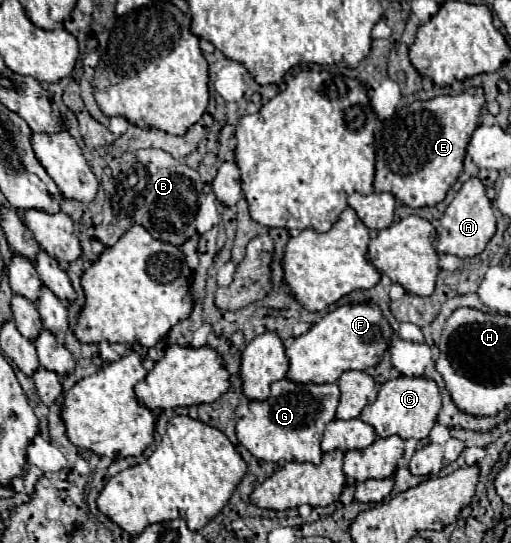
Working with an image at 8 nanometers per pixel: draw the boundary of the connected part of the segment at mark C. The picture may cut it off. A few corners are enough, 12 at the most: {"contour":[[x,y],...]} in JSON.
{"contour":[[435,381],[381,385],[359,419],[377,437],[427,439],[441,409]]}

